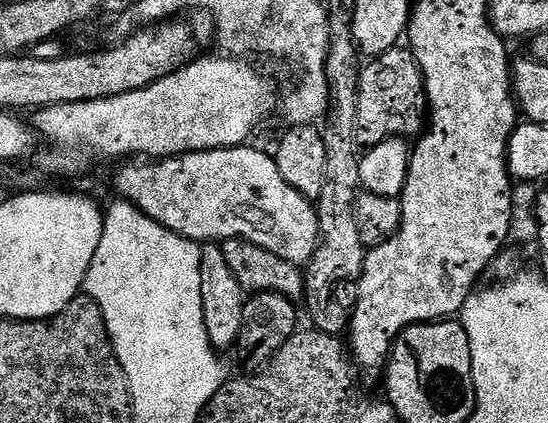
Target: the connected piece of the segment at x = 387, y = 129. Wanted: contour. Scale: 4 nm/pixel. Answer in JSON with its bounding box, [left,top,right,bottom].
[357,46,430,149]

